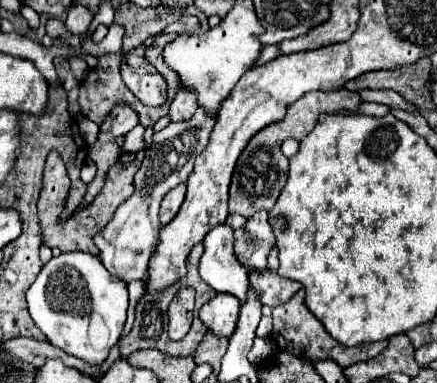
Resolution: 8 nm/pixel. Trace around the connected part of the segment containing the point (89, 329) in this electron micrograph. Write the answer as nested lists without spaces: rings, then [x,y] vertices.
[[[82,251],[52,257],[26,293],[28,313],[46,339],[90,365],[100,365],[122,335],[128,311],[128,287],[104,269],[98,257]]]

